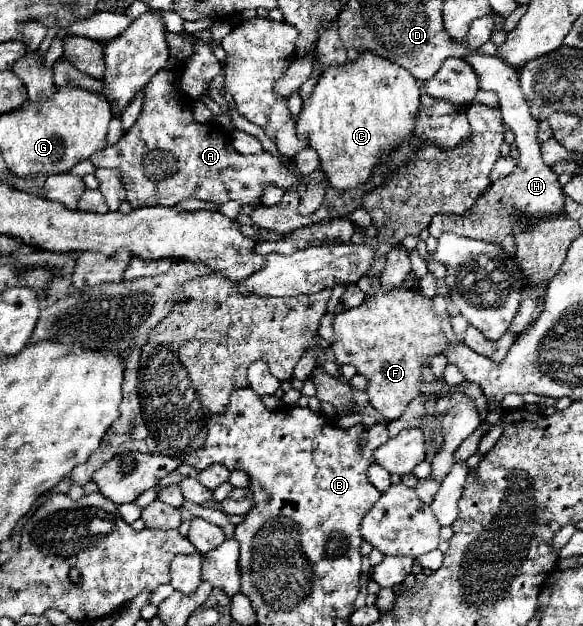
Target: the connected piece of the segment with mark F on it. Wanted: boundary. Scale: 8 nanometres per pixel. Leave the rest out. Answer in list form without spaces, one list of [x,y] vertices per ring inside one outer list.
[[[395,286],[391,290],[378,287],[361,305],[356,308],[343,310],[341,314],[335,316],[333,320],[333,342],[331,350],[335,354],[337,364],[351,364],[357,368],[361,376],[367,378],[367,396],[369,404],[383,414],[387,422],[393,422],[401,418],[405,412],[407,404],[419,396],[421,392],[421,382],[423,382],[423,372],[421,368],[431,362],[431,356],[443,354],[449,346],[449,340],[443,334],[441,328],[441,318],[433,310],[433,300],[423,296],[419,288],[411,286]]]

